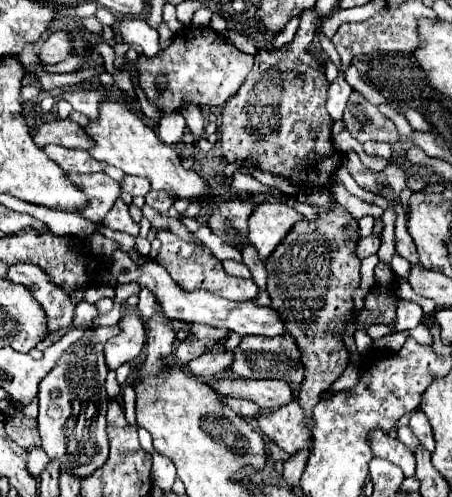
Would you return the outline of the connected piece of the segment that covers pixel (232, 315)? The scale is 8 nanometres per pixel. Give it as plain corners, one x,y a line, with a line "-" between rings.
114,251
110,257
106,257
106,265
108,271
114,273
118,277
118,283
138,283
142,289
148,289
154,293
154,297
158,299
160,307
164,309
164,313
170,319
182,319
188,323
204,323
210,327
228,327
230,331
238,333
238,335
266,335
266,337
276,337
276,335
284,335
284,323
278,317
278,313
272,307
258,307
250,301
244,303
236,303
236,301
228,301
224,297
216,297
204,289
200,291
192,291
186,293
170,275
168,271
152,261
146,265
136,265
124,251

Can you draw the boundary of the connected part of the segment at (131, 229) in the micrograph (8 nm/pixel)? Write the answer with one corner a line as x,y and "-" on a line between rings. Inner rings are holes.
118,199
112,207
112,211
104,217
104,227
108,229
114,229
114,231
124,231
124,233
130,233
130,235
138,235
140,231
140,225
132,219
130,211
128,211
128,205

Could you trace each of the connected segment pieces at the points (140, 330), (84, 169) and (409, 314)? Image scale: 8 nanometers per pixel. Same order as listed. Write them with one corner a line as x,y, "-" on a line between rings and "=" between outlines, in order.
128,309
120,317
118,327
120,327
120,335
108,339
104,347
108,369
118,369
122,363
134,361
146,343
146,327
138,311
=
48,145
44,147
44,153
58,163
66,173
96,173
104,171
106,163
100,163
88,155
88,151
76,151
66,149
62,145
=
400,301
398,311
396,311
396,325
394,325
394,329
396,331
414,329
418,323
422,323
422,317
424,317
424,311
422,311
420,305
410,303
410,301

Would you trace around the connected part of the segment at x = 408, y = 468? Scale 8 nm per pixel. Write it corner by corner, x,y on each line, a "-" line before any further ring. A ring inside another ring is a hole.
378,427
378,429
372,429
372,435
368,435
368,443
372,447
374,457
388,459
388,461
396,463
404,471
406,477
414,475
414,465
416,465
414,455
398,439
384,435
384,431
380,431
380,427

